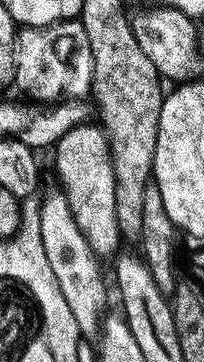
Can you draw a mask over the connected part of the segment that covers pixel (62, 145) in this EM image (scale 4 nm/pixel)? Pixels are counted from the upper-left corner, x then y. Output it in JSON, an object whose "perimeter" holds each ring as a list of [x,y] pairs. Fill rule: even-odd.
{"perimeter":[[[92,122],[79,124],[62,134],[54,146],[55,152],[59,187],[68,200],[74,222],[78,222],[78,230],[82,230],[82,238],[86,238],[90,250],[98,258],[115,257],[121,251],[122,241],[118,218],[114,218],[114,166],[104,129]]]}

